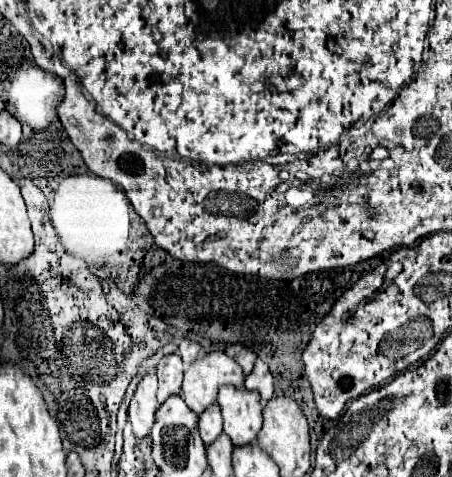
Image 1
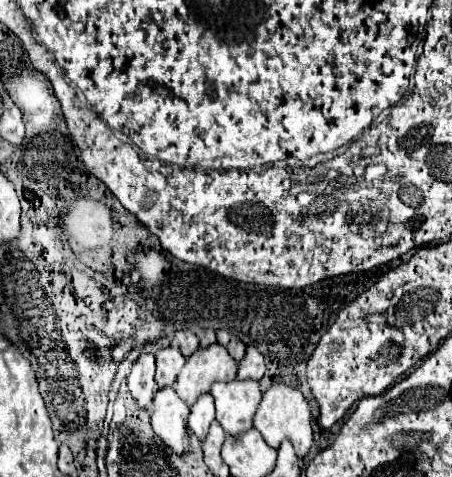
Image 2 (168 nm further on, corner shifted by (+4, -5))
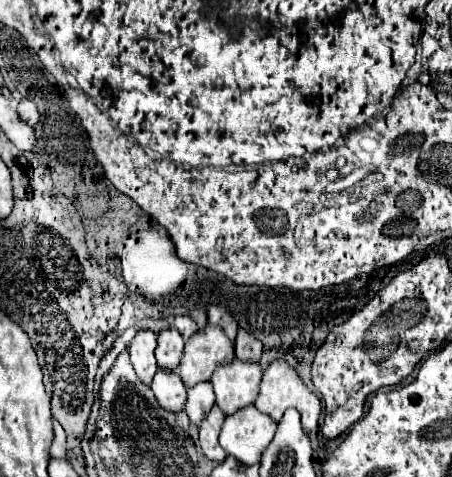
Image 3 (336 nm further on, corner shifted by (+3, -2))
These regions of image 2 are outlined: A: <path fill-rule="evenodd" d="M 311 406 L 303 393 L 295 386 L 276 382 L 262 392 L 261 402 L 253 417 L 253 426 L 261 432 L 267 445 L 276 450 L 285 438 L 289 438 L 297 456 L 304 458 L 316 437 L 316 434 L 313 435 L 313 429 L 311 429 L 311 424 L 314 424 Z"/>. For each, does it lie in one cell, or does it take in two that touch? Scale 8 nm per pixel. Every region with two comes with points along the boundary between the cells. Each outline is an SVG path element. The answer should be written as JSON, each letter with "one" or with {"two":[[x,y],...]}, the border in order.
{"A":"one"}

